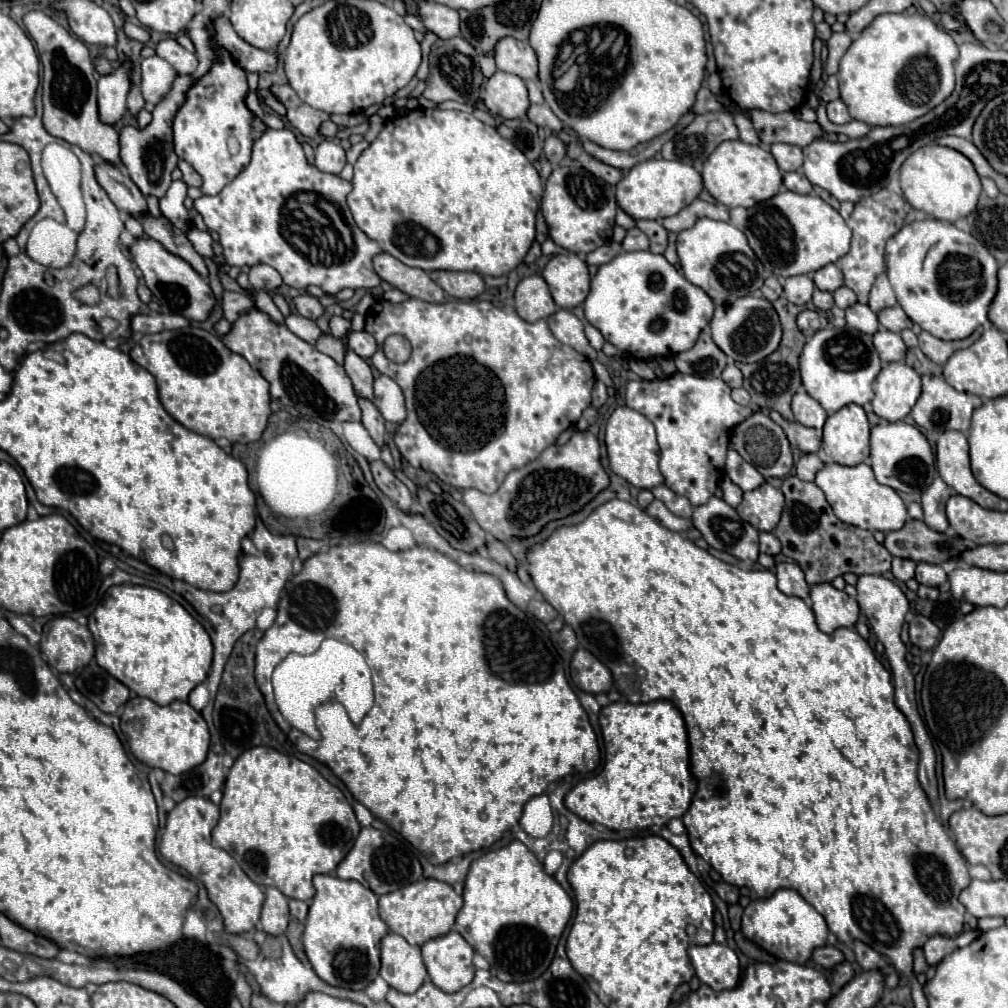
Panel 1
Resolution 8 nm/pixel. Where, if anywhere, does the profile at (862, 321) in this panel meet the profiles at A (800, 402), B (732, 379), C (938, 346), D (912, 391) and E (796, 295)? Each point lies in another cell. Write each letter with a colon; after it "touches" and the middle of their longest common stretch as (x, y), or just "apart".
A: apart
B: apart
C: apart
D: apart
E: apart

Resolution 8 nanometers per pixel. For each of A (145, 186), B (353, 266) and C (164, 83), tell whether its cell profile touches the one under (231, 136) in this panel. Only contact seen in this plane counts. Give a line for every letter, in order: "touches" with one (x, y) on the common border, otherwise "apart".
A: touches (173, 120)
B: touches (242, 169)
C: apart

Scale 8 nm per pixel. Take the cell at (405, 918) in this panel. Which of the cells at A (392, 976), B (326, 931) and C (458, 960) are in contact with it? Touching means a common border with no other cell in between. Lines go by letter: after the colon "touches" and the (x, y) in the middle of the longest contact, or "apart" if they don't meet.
A: touches (404, 938)
B: touches (384, 921)
C: touches (436, 937)

